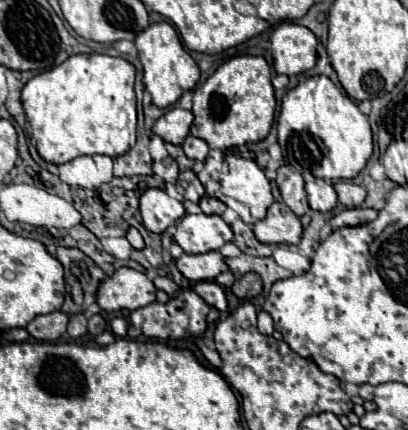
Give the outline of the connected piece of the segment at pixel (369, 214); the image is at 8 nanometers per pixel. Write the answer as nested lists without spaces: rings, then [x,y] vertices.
[[[352,207],[352,209],[342,209],[338,215],[332,217],[334,227],[354,227],[354,225],[364,225],[368,221],[374,221],[378,215],[376,209],[368,207]]]

